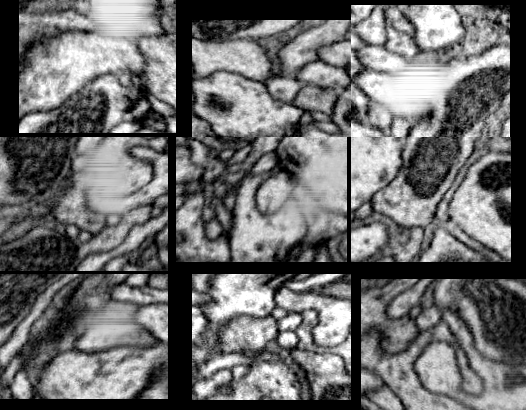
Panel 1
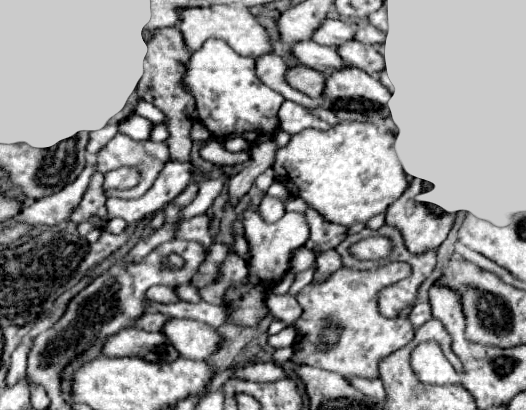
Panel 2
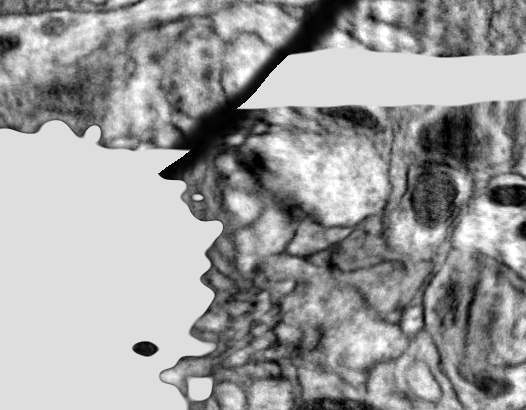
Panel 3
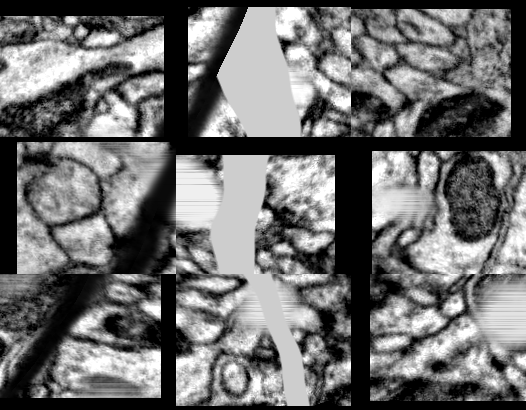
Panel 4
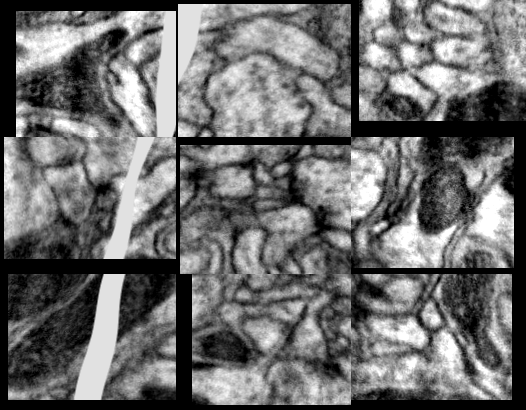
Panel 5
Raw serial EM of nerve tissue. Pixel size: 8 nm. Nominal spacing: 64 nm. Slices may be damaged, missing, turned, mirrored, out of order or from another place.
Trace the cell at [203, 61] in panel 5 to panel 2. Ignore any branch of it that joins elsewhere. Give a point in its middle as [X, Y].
[162, 60]

